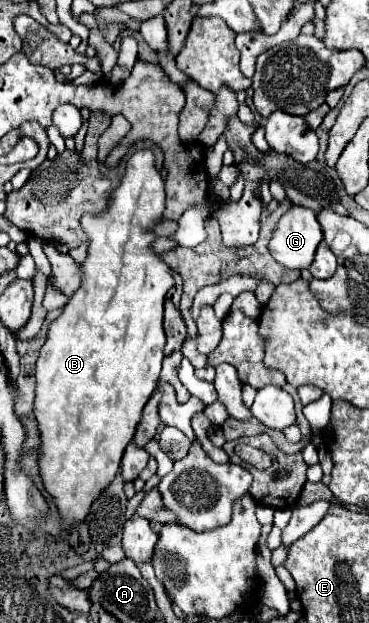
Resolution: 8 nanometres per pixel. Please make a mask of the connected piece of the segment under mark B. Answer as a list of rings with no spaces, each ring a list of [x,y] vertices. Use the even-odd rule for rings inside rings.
[[[138,150],[134,152],[128,162],[126,162],[126,172],[124,178],[120,182],[120,186],[112,192],[112,196],[108,198],[108,208],[104,212],[100,212],[98,216],[84,216],[82,218],[82,228],[90,240],[90,252],[82,264],[82,286],[70,296],[68,304],[64,306],[64,312],[50,324],[48,328],[48,338],[44,342],[44,346],[40,348],[40,356],[36,360],[36,396],[34,396],[34,416],[38,422],[38,430],[40,430],[40,446],[38,446],[38,472],[42,478],[44,488],[48,490],[48,494],[54,498],[54,504],[60,512],[62,518],[62,528],[70,530],[76,524],[82,524],[86,520],[86,516],[90,514],[90,506],[96,498],[102,496],[102,490],[106,490],[106,486],[110,486],[110,480],[114,480],[118,468],[120,468],[120,460],[124,454],[124,448],[132,442],[134,438],[134,430],[138,426],[138,422],[142,420],[142,408],[148,402],[148,398],[152,396],[152,392],[156,390],[156,382],[160,378],[160,368],[162,368],[162,350],[166,344],[164,338],[164,328],[162,328],[162,314],[164,314],[164,296],[166,292],[174,286],[174,278],[170,274],[170,268],[158,258],[158,254],[154,250],[150,250],[150,244],[156,240],[156,236],[150,232],[150,228],[156,226],[156,220],[160,218],[160,214],[164,212],[164,180],[160,176],[160,172],[156,170],[154,164],[154,152],[152,150]]]

